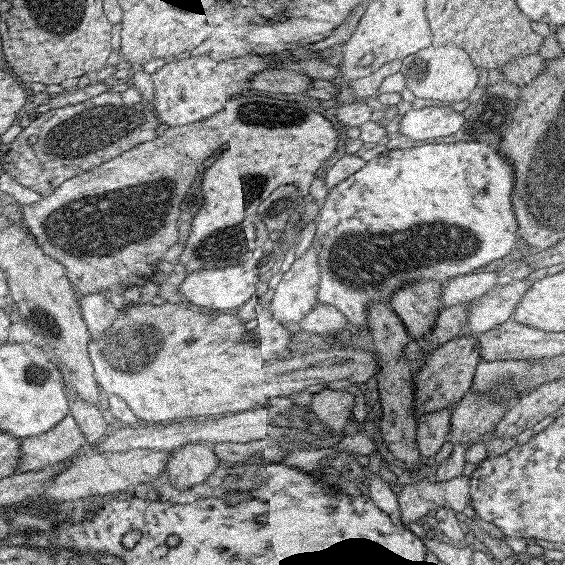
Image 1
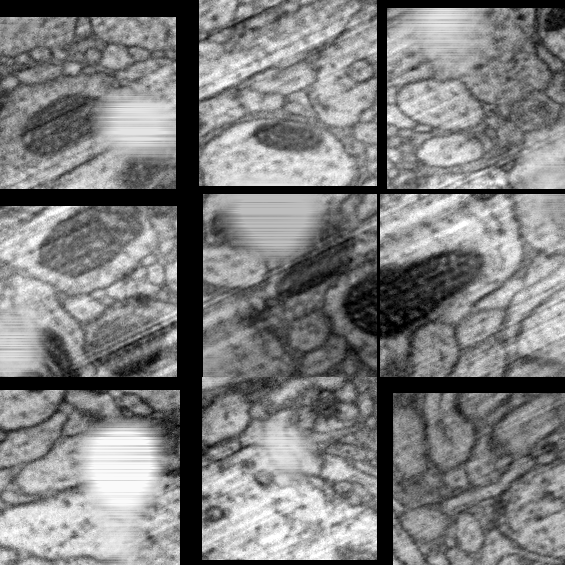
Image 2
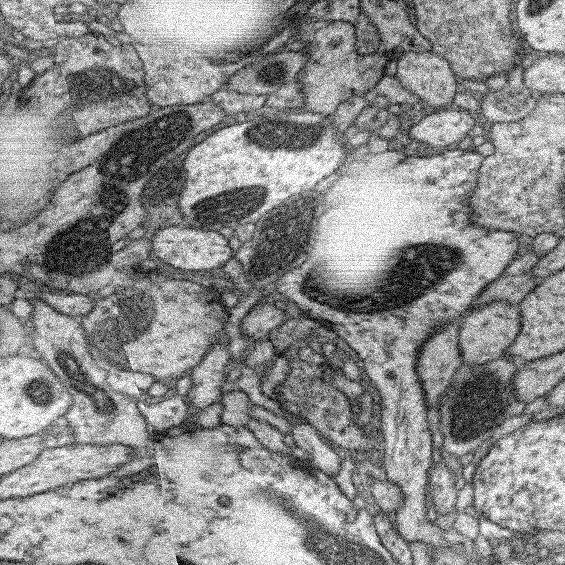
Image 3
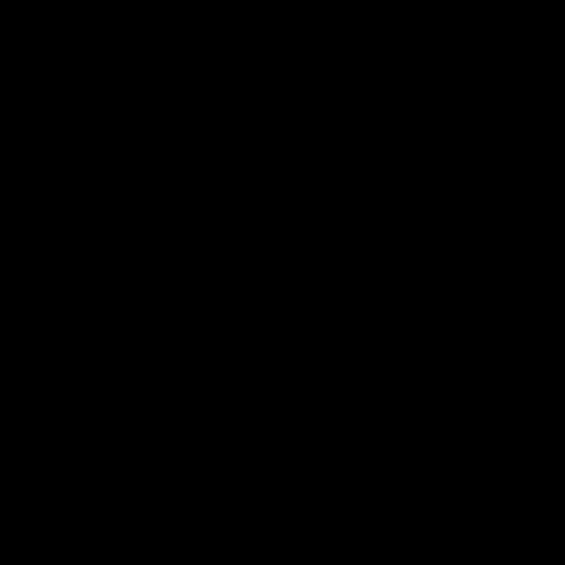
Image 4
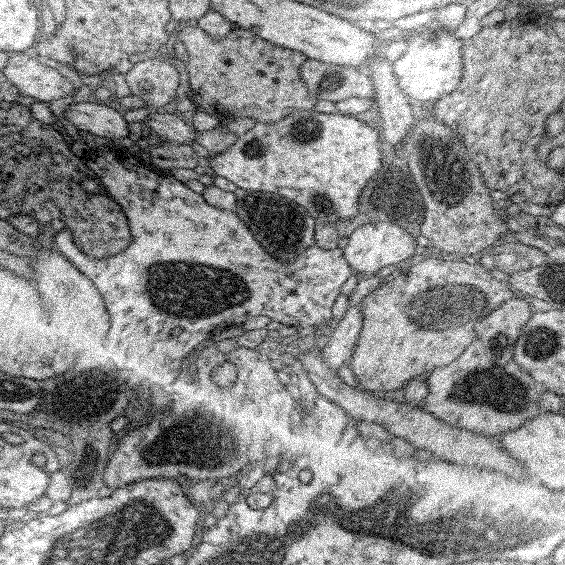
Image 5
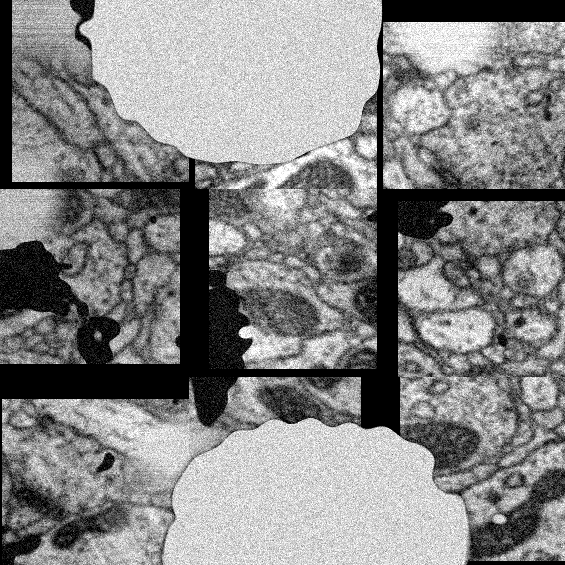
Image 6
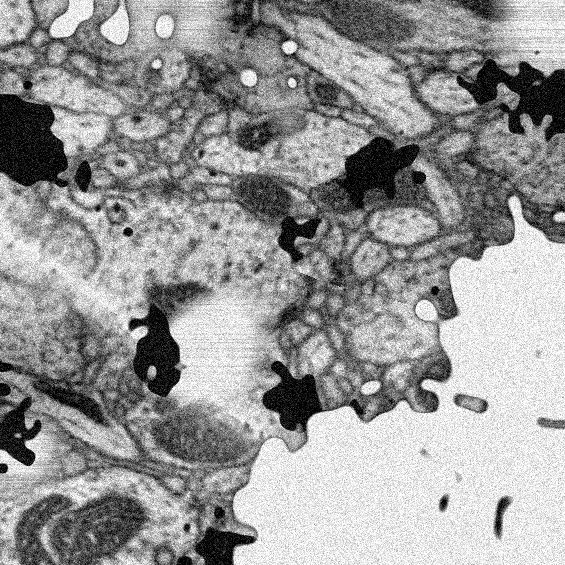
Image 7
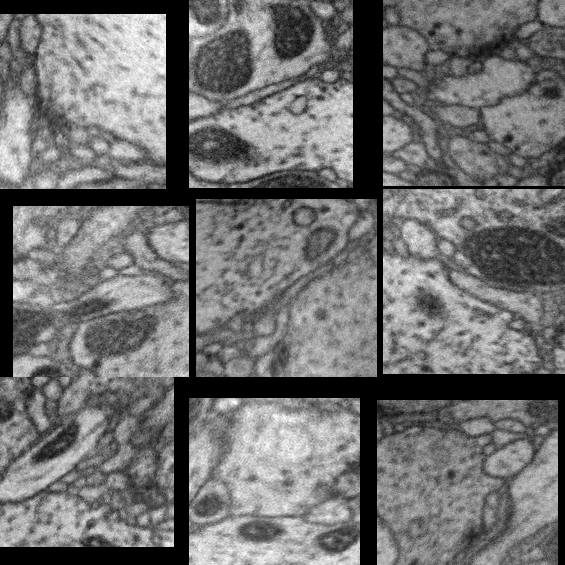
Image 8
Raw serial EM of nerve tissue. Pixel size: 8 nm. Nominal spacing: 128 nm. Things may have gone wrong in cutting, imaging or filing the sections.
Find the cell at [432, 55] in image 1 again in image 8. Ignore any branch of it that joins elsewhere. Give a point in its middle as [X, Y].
[402, 48]

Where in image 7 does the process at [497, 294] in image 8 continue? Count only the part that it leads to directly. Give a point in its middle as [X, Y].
[222, 481]

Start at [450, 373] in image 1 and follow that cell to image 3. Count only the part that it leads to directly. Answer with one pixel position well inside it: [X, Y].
[490, 330]

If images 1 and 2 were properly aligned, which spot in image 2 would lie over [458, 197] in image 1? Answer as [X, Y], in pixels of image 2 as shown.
[470, 216]

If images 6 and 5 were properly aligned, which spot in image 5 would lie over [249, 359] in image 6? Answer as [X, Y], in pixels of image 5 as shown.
[429, 363]

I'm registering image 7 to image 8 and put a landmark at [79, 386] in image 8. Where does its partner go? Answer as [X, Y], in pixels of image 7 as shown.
[87, 380]

